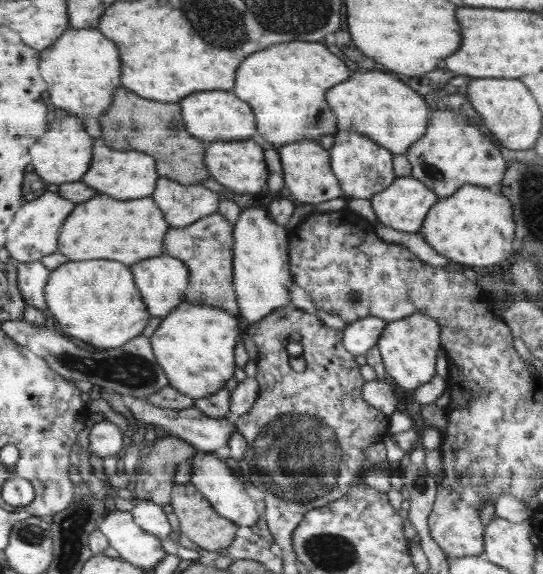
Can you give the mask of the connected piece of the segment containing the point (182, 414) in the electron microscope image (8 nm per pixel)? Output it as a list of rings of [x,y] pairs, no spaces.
[[[135,398],[132,406],[130,406],[130,410],[136,420],[146,424],[152,424],[154,427],[158,426],[158,428],[162,428],[166,434],[177,436],[185,440],[188,444],[191,444],[196,451],[202,450],[205,453],[226,452],[229,436],[236,430],[234,419],[231,417],[222,419],[209,418],[204,412],[201,412],[195,407],[181,410],[170,410],[167,409],[166,406],[160,408],[160,406],[154,406],[154,403],[150,402],[148,398]]]

